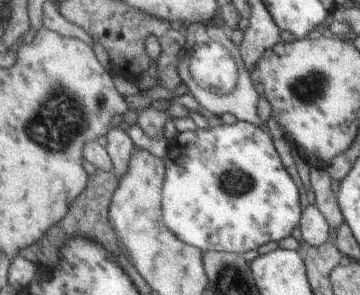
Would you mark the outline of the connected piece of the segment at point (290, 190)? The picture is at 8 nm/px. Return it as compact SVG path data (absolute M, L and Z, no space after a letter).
M237 121L232 124L223 124L212 126L208 129L196 128L193 131L185 131L178 133L174 137L174 141L167 147L167 155L162 158L166 167L166 175L164 179L164 187L162 187L162 211L163 221L166 223L166 227L178 238L178 235L182 235L182 239L186 239L186 243L194 245L194 247L202 247L202 251L228 251L241 255L250 251L250 249L256 249L268 241L280 241L284 237L288 237L292 233L292 229L299 225L298 219L300 217L300 193L298 193L298 187L294 185L294 181L290 179L290 175L284 171L282 163L280 163L280 157L278 153L276 155L270 155L270 151L276 151L268 133L262 133L262 128L255 126L254 124Z

